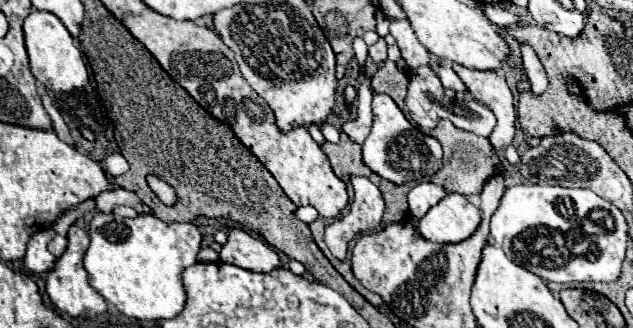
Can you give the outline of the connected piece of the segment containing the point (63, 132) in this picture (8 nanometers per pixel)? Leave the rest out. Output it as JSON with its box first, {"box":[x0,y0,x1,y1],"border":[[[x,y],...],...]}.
{"box":[43,95,75,145],"border":[[[43,95],[43,105],[45,105],[45,109],[47,109],[47,113],[49,113],[51,121],[53,121],[53,131],[57,133],[57,137],[59,137],[61,141],[69,143],[69,145],[75,145],[75,139],[73,139],[71,133],[69,133],[69,127],[65,125],[63,117],[61,117],[59,111],[53,107],[53,103],[51,103],[51,99],[49,99],[47,95]]]}

